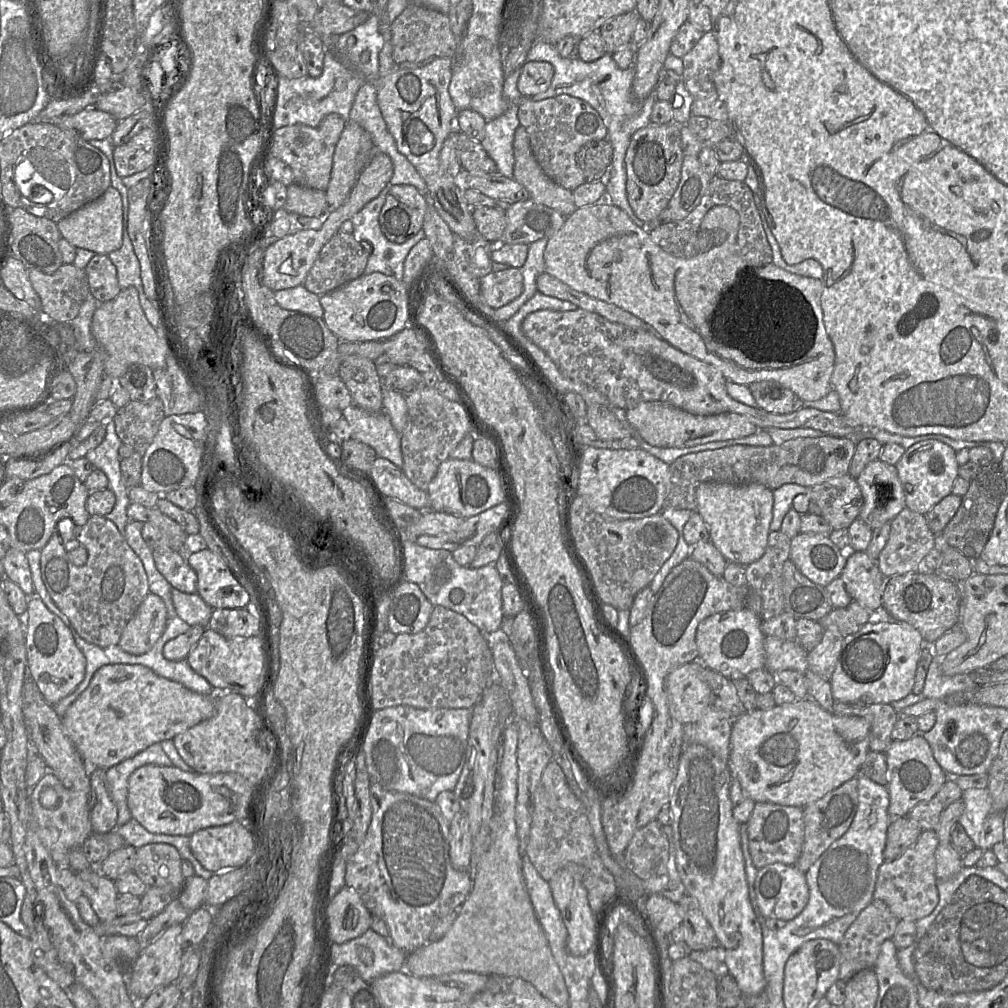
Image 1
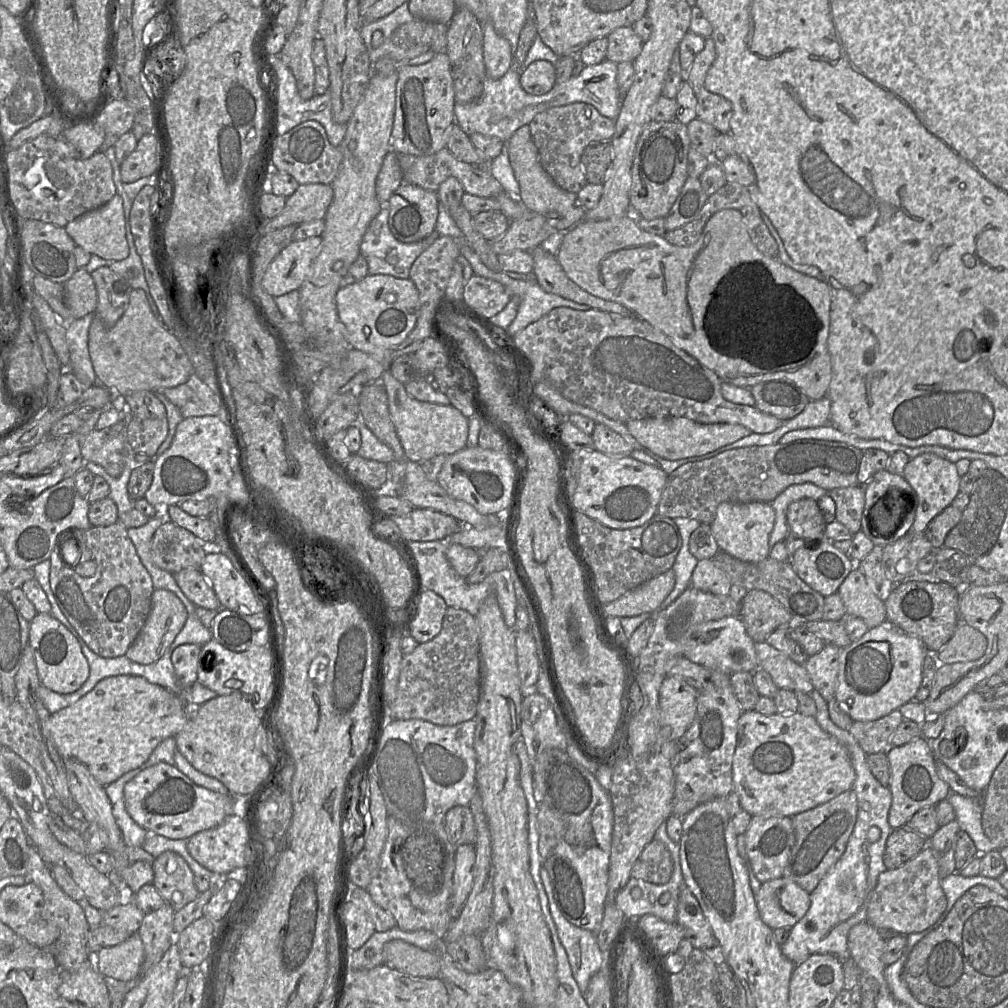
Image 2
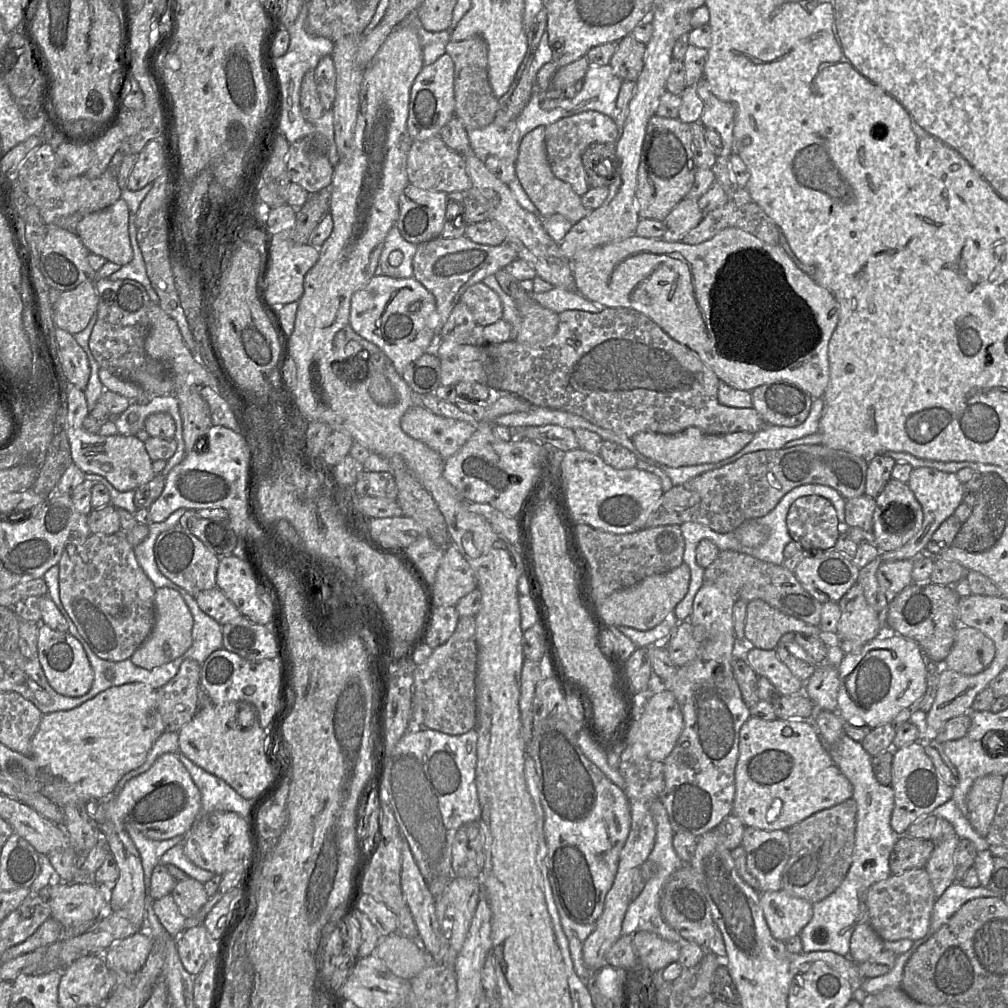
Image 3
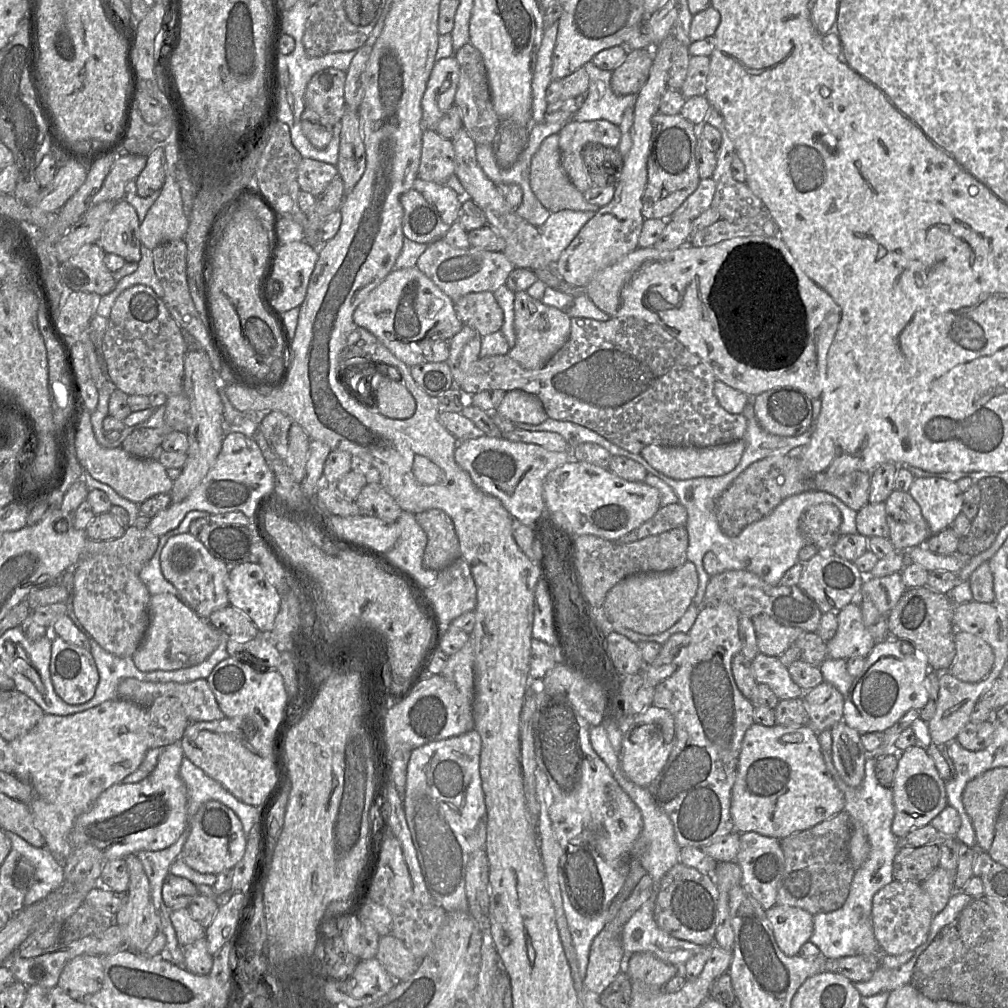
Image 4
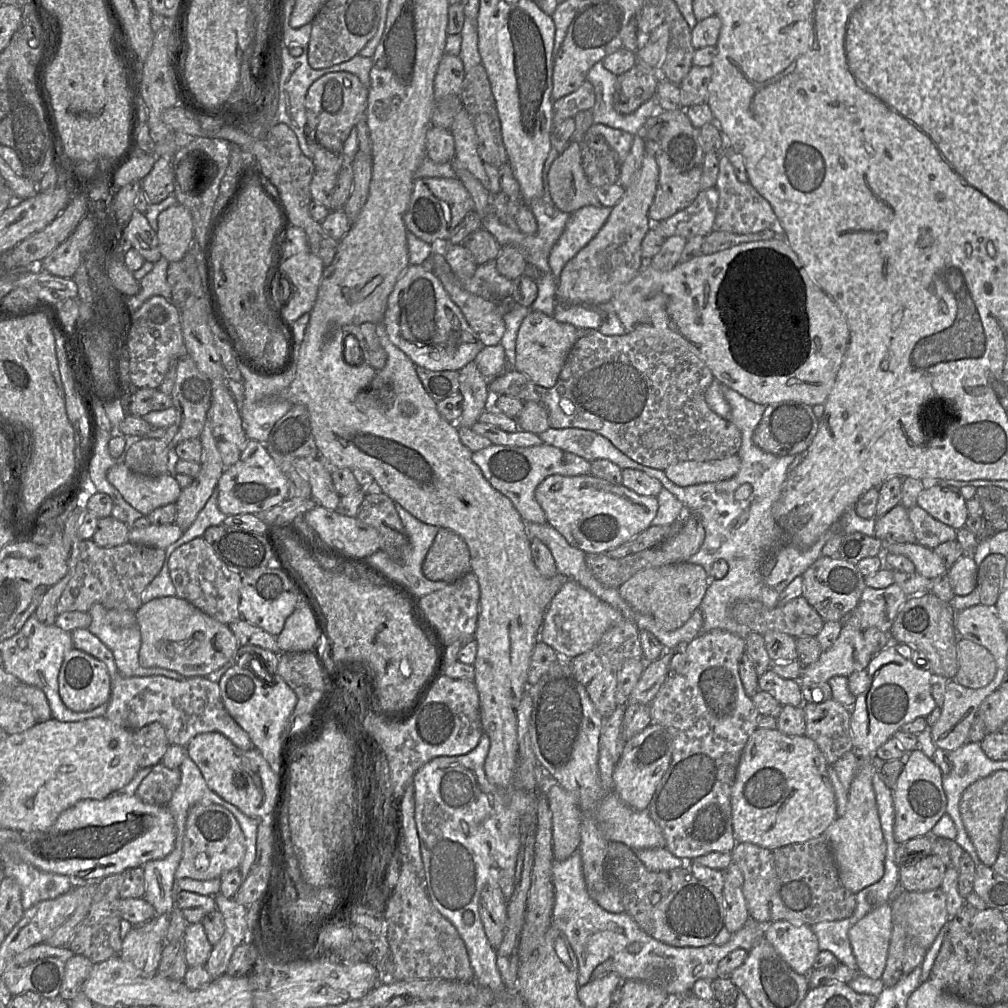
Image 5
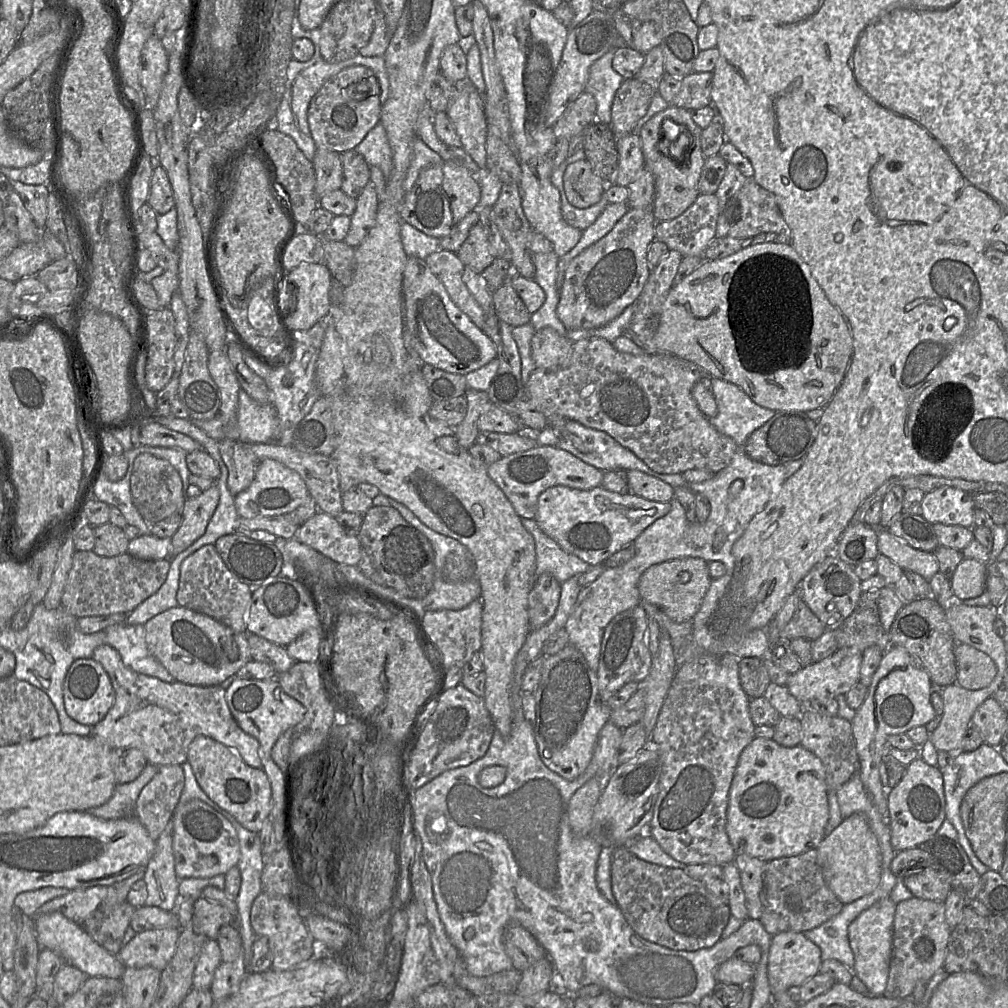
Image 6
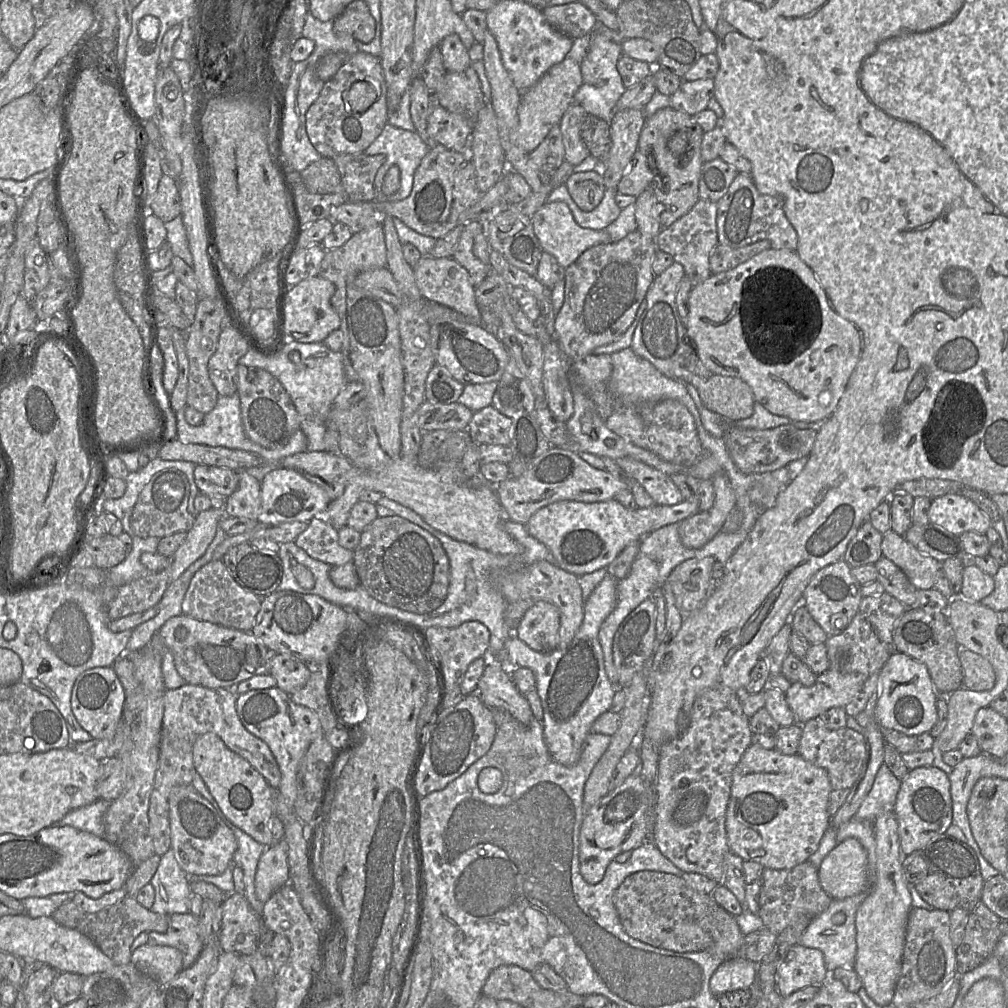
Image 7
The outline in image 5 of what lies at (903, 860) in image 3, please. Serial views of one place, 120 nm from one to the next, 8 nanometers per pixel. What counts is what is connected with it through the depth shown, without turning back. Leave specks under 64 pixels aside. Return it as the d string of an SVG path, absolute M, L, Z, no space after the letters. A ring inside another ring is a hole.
M930 854L915 863L899 867L899 885L908 892L927 892L941 887L947 867Z

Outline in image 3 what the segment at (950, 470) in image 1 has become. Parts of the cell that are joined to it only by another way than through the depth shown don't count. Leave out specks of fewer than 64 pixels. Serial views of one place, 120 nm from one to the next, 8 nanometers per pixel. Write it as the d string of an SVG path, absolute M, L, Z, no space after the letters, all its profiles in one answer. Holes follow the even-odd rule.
M931 467L913 468L908 480L908 486L914 493L923 510L923 522L919 531L902 547L888 552L880 552L882 561L897 561L917 559L926 554L926 546L938 527L963 502L964 485L955 473L947 473Z

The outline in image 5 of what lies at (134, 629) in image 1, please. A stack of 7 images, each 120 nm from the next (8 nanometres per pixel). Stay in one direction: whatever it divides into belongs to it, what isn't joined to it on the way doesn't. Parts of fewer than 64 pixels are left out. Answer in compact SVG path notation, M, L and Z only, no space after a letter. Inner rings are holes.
M178 596L155 598L142 604L136 612L136 619L141 631L139 662L146 668L176 671L185 678L207 677L210 673L232 661L240 647L240 643L229 625L217 621Z

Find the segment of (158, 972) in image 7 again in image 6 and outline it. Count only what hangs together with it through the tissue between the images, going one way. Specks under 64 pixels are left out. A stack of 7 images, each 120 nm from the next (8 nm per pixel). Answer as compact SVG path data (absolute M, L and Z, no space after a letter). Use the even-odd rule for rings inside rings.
M179 927L146 930L124 944L118 958L127 967L153 967L162 972L176 951Z

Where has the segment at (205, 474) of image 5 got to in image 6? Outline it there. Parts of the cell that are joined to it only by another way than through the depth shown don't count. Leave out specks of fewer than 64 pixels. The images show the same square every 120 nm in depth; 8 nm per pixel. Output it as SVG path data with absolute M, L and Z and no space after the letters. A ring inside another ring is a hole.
M218 485L197 497L187 497L182 509L182 524L172 537L172 558L191 546L206 531L219 503Z

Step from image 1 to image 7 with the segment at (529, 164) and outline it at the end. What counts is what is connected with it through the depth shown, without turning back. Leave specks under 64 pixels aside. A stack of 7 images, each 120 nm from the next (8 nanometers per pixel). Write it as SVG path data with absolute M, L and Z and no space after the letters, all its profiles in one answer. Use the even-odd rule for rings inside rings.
M601 170L574 172L566 185L575 203L585 212L600 204L607 188Z

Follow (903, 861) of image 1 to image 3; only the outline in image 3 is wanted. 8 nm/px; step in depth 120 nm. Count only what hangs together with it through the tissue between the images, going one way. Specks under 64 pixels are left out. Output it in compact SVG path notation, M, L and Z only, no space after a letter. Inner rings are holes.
M925 868L911 869L873 884L867 893L868 923L883 941L923 938L929 930L936 897Z

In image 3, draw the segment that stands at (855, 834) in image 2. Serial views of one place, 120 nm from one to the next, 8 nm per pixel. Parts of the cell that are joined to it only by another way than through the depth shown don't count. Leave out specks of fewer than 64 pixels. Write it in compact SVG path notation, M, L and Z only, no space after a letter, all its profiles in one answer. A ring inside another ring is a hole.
M844 734L835 745L827 745L830 756L853 787L852 798L857 804L855 844L849 871L841 885L824 900L812 904L813 916L799 936L803 953L831 951L849 957L850 939L854 928L868 923L867 893L870 887L890 875L889 856L898 834L891 827L894 791L880 784L872 769L870 754L860 742Z

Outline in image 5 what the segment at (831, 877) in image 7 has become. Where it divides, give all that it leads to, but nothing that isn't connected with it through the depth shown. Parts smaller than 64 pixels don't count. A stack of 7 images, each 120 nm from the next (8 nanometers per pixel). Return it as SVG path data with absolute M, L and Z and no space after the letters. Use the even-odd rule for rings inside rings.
M855 757L858 762L857 773L847 790L845 813L837 817L825 831L840 882L853 894L875 884L883 877L886 852L872 787L873 757Z

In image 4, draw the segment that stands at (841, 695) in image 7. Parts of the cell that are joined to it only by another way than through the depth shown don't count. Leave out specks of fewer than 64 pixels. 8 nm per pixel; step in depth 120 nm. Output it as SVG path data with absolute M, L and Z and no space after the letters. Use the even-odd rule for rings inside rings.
M856 600L839 611L838 629L834 637L827 642L827 658L865 658L875 644L864 624L861 607Z

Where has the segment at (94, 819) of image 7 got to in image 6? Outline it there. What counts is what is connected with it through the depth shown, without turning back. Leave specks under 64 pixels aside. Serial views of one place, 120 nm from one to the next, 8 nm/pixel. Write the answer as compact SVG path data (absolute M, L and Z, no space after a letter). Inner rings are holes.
M148 764L134 781L117 785L112 797L105 804L86 812L103 820L115 820L134 815L135 803L140 792L149 784L157 771L157 766Z

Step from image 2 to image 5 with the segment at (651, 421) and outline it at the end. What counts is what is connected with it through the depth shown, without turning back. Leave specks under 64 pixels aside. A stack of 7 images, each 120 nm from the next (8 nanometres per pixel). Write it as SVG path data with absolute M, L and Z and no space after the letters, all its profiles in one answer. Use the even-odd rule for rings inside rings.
M732 455L711 461L684 461L667 467L665 475L674 484L686 487L696 484L728 480L740 469L740 458Z

